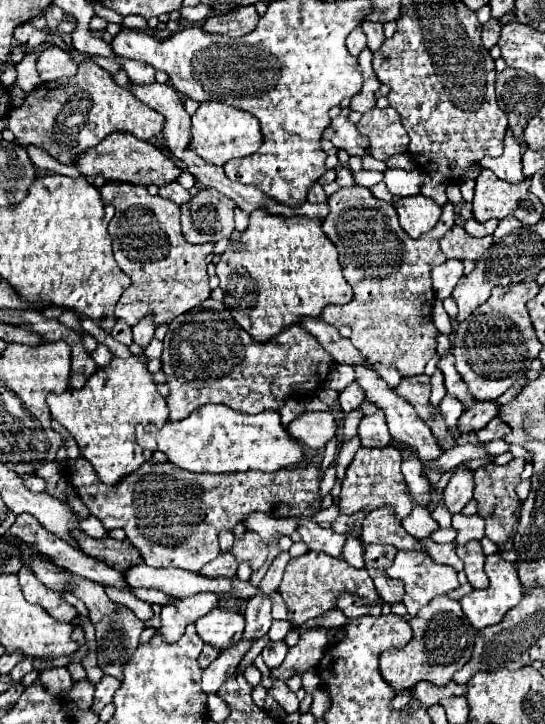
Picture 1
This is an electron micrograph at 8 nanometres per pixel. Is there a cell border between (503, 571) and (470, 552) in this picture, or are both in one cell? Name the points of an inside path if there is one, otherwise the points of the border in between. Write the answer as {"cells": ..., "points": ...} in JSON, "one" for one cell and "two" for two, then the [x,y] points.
{"cells":"two","points":[[474,589],[487,588],[487,586],[489,585],[490,580],[488,579],[488,576],[484,571],[486,556]]}

